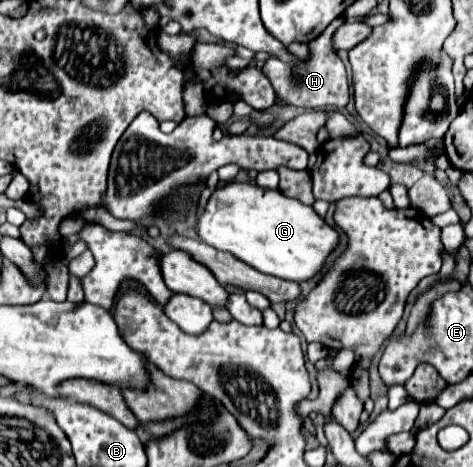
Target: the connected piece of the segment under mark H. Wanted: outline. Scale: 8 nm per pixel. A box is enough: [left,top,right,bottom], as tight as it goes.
[264,18,350,108]

